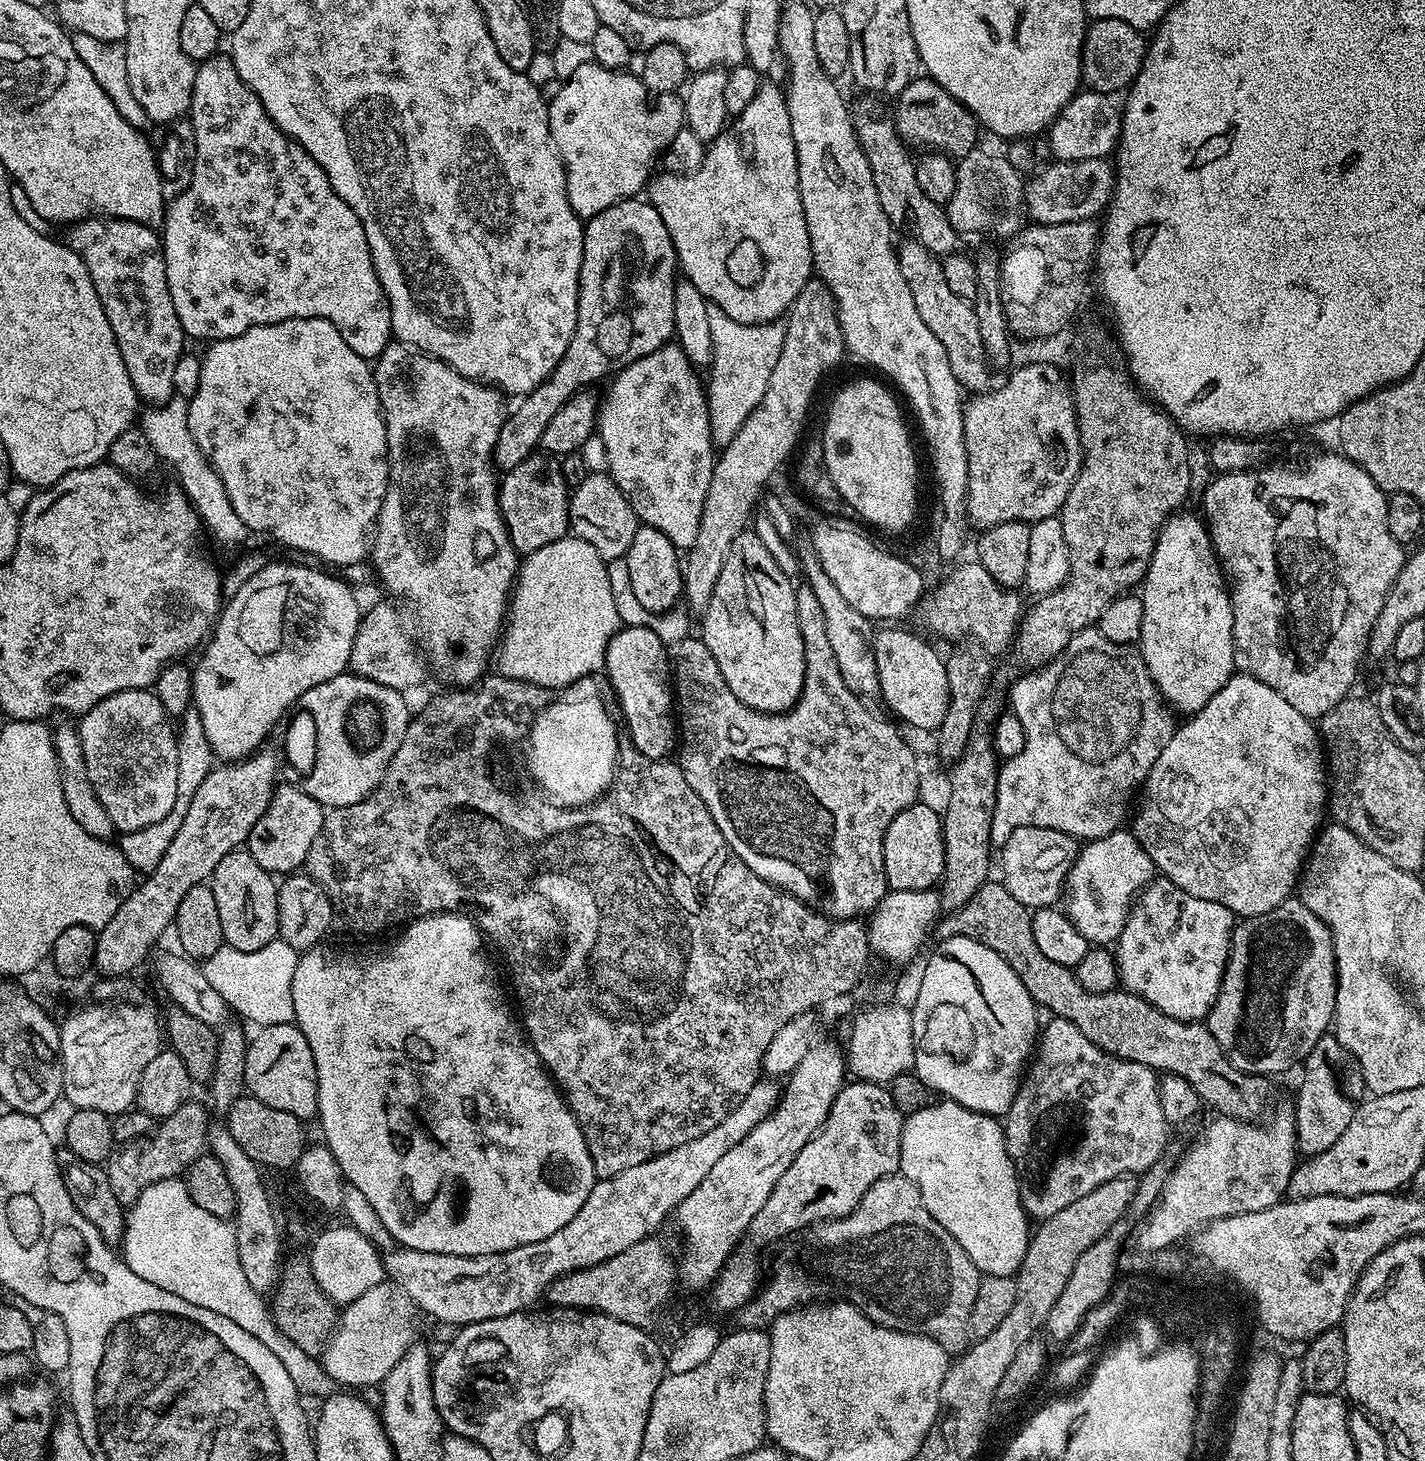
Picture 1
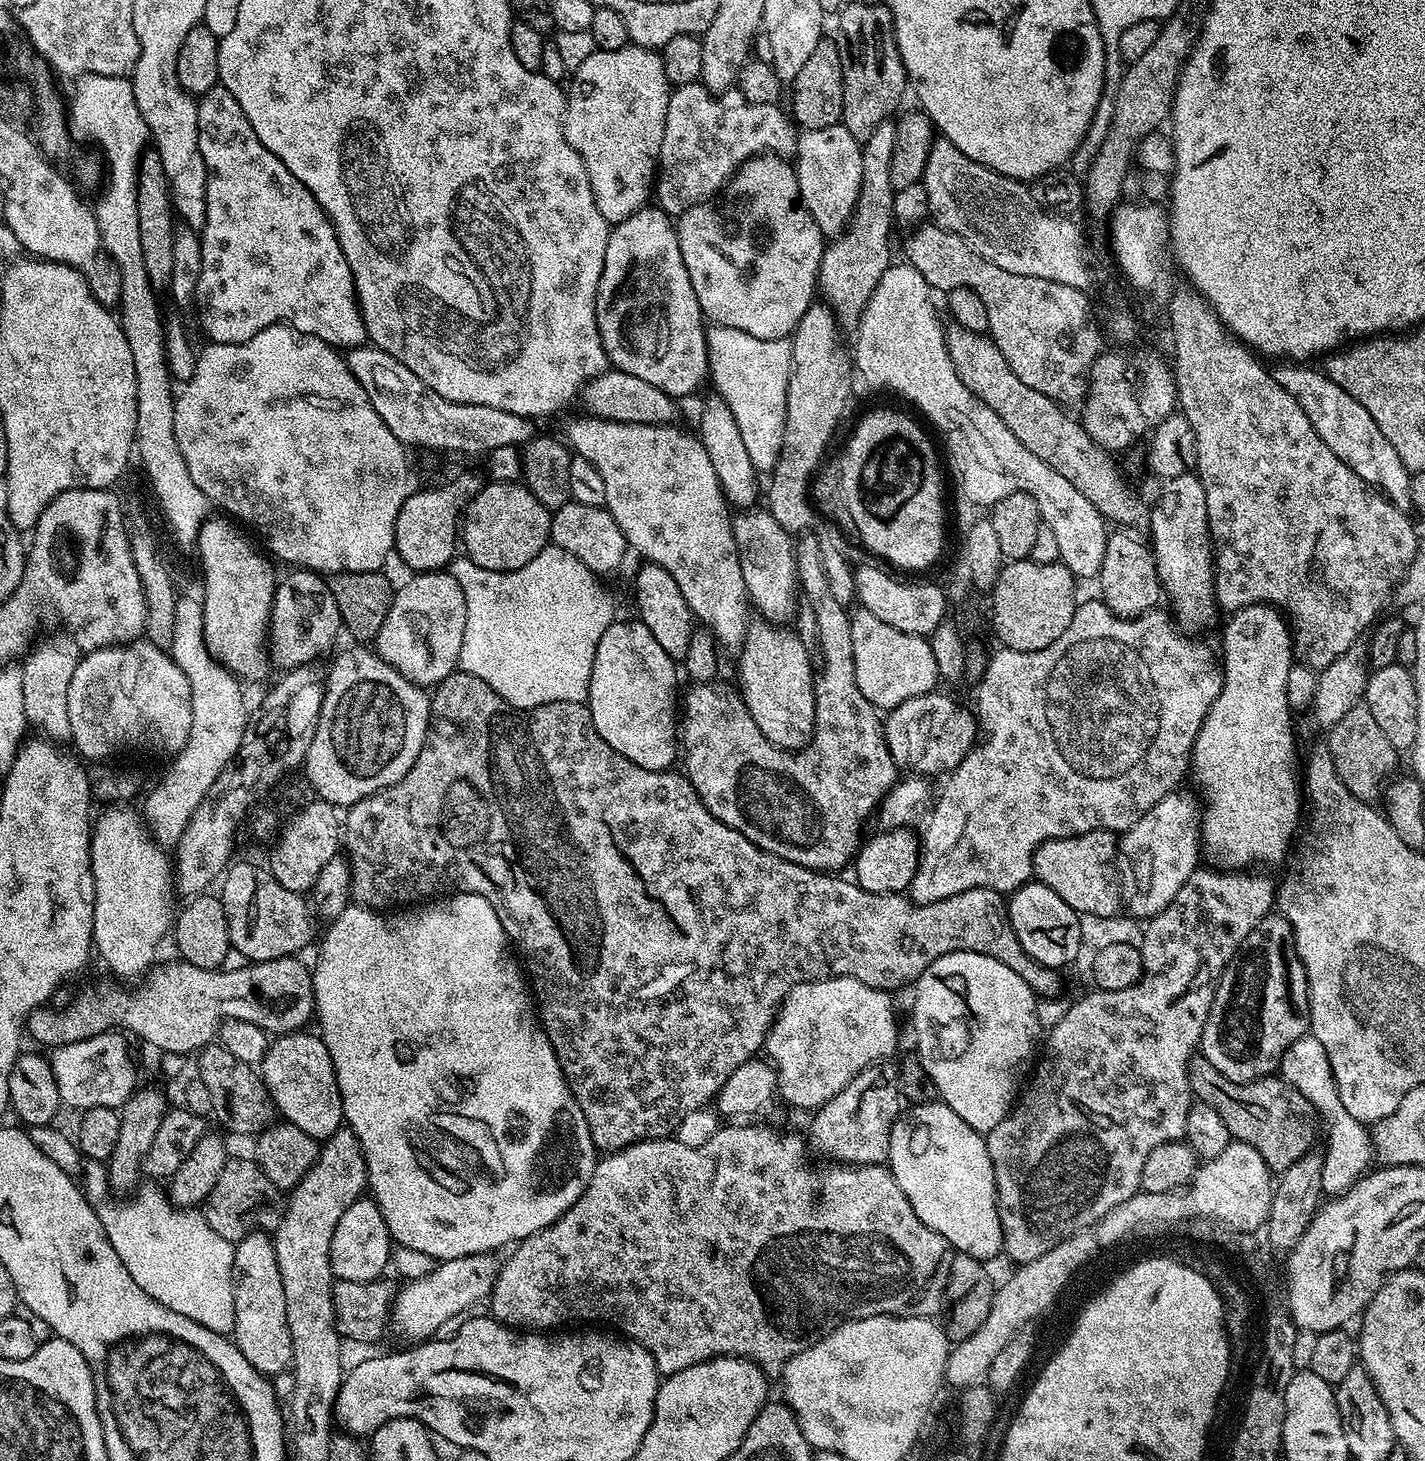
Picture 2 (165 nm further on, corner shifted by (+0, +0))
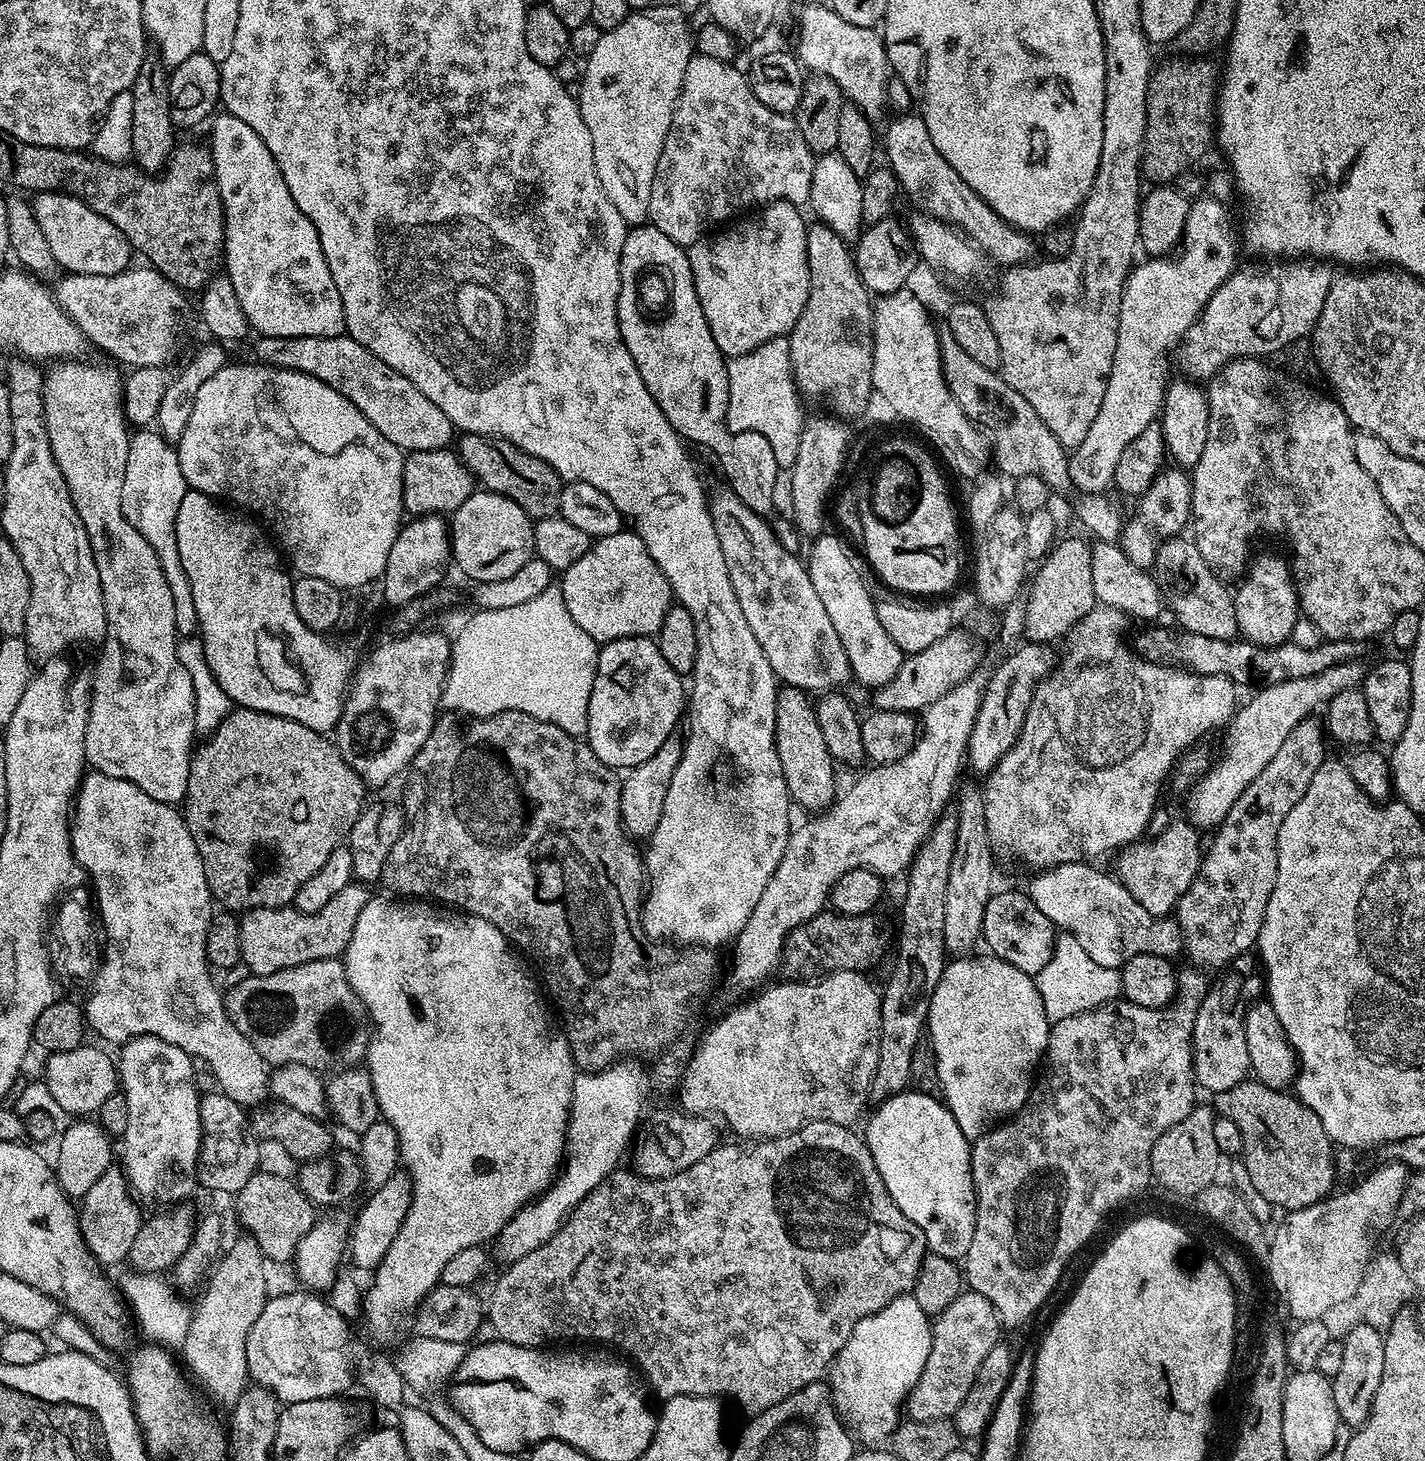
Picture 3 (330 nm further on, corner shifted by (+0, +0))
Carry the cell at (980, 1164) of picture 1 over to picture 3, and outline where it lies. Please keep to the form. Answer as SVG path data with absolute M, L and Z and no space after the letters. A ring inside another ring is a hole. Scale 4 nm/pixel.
M905 1090L879 1101L875 1107L862 1135L886 1190L890 1190L890 1198L922 1230L931 1255L963 1261L974 1239L976 1221L970 1141L958 1130L948 1105L935 1096Z

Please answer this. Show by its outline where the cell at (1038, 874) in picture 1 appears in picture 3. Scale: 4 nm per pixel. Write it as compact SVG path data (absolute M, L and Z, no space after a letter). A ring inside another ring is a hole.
M1180 818L1173 824L1166 825L1153 840L1141 838L1136 843L1119 849L1115 857L1115 875L1134 896L1135 901L1155 918L1167 917L1199 874L1202 859L1200 836L1201 829L1188 823L1187 819Z

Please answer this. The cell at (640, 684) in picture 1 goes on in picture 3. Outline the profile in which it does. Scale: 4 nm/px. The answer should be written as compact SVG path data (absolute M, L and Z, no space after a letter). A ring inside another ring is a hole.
M635 636L634 638L618 638L603 645L596 657L596 673L594 674L594 690L590 690L590 706L588 707L588 735L586 737L589 746L598 754L606 766L617 770L631 770L666 738L670 738L677 731L676 723L681 723L686 712L686 684L682 681L681 673L674 670L662 658L662 650L656 645L655 639L646 636Z

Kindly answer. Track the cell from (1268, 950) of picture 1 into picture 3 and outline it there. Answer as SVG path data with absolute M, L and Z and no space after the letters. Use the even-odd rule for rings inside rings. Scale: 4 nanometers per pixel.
M1232 972L1221 984L1213 983L1204 996L1202 1006L1194 1018L1192 1035L1192 1065L1197 1085L1209 1094L1231 1092L1237 1084L1244 1083L1249 1075L1250 1054L1246 1050L1244 1013L1250 1002L1262 992L1262 980L1256 976L1239 976Z

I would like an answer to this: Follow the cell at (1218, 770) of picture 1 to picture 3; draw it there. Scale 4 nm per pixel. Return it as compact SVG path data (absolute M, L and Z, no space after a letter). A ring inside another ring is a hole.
M1264 552L1258 556L1247 565L1246 575L1238 584L1240 589L1235 589L1234 592L1236 627L1243 639L1269 648L1291 641L1292 631L1302 613L1300 602L1296 598L1296 586L1292 582L1289 561L1283 555L1275 556L1272 552Z

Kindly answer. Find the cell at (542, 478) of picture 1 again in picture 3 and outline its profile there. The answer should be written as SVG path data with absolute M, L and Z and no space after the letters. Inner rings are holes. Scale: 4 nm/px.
M477 490L458 506L456 512L450 516L450 539L452 541L451 563L460 567L460 572L464 576L469 576L476 584L489 584L498 582L501 578L510 578L510 574L518 574L526 562L530 562L536 554L534 546L534 521L532 517L518 506L518 502L510 502L497 492L487 490Z

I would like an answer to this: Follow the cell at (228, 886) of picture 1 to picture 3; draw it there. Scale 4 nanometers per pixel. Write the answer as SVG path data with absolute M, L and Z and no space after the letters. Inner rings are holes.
M353 882L342 886L342 890L317 912L300 912L294 906L251 908L239 917L243 967L248 967L251 975L261 976L306 962L343 957L350 934L354 934L354 922L358 922L358 914L362 914L362 906L366 906L369 898L369 889L363 883Z

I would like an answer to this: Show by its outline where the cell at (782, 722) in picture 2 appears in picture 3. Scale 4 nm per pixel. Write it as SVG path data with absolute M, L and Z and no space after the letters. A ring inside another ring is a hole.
M784 686L779 689L776 698L776 749L791 803L801 804L808 814L819 814L831 807L838 795L836 768L822 736L813 701L802 688Z

